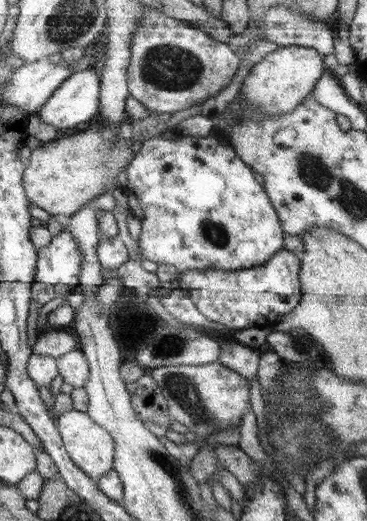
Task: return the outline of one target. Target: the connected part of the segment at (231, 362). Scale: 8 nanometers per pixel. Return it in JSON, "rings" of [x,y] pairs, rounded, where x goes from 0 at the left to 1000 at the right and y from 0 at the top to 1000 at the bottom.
{"rings":[[[643,653],[616,655],[599,662],[605,701],[654,716],[676,729],[684,743],[687,727],[706,714],[711,679],[700,670],[673,666]]]}

